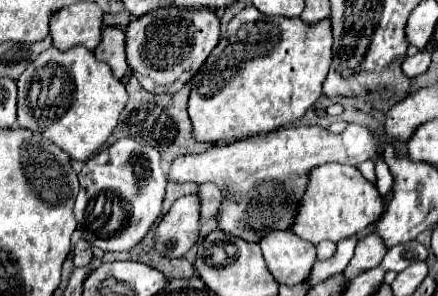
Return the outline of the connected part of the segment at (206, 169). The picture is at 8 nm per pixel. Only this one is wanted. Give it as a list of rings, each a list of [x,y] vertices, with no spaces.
[[[349,123],[341,135],[333,135],[321,127],[285,127],[267,135],[239,139],[231,145],[217,145],[199,155],[177,157],[167,175],[175,175],[175,179],[199,179],[199,183],[211,181],[219,189],[225,189],[227,199],[219,209],[219,229],[235,233],[245,241],[259,243],[269,231],[291,229],[297,213],[297,197],[305,191],[307,173],[311,167],[333,161],[357,163],[373,159],[377,165],[377,181],[387,181],[379,183],[377,187],[387,187],[379,191],[389,193],[393,187],[393,175],[389,173],[385,161],[381,161],[377,155],[377,147],[383,145],[383,139],[355,123]]]

